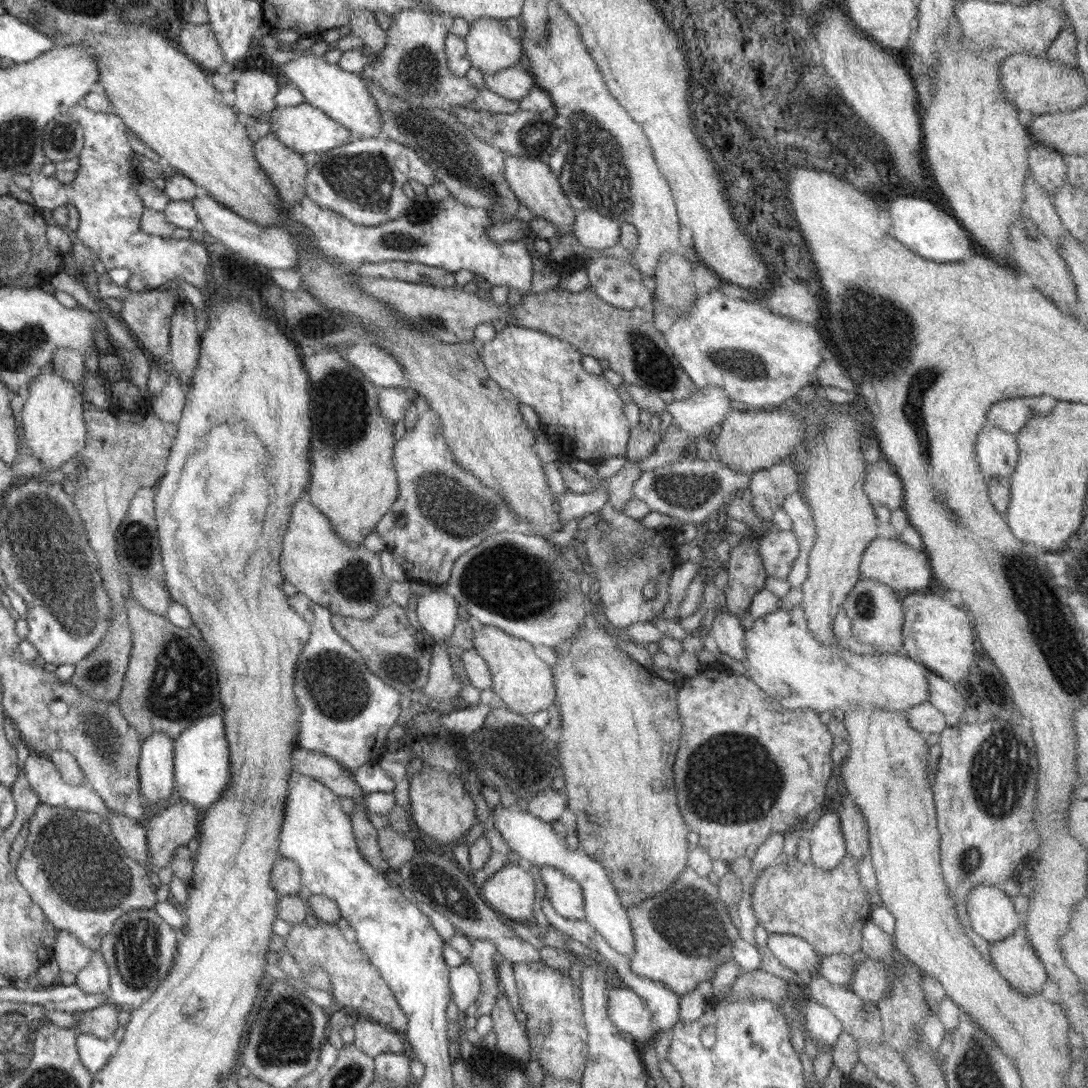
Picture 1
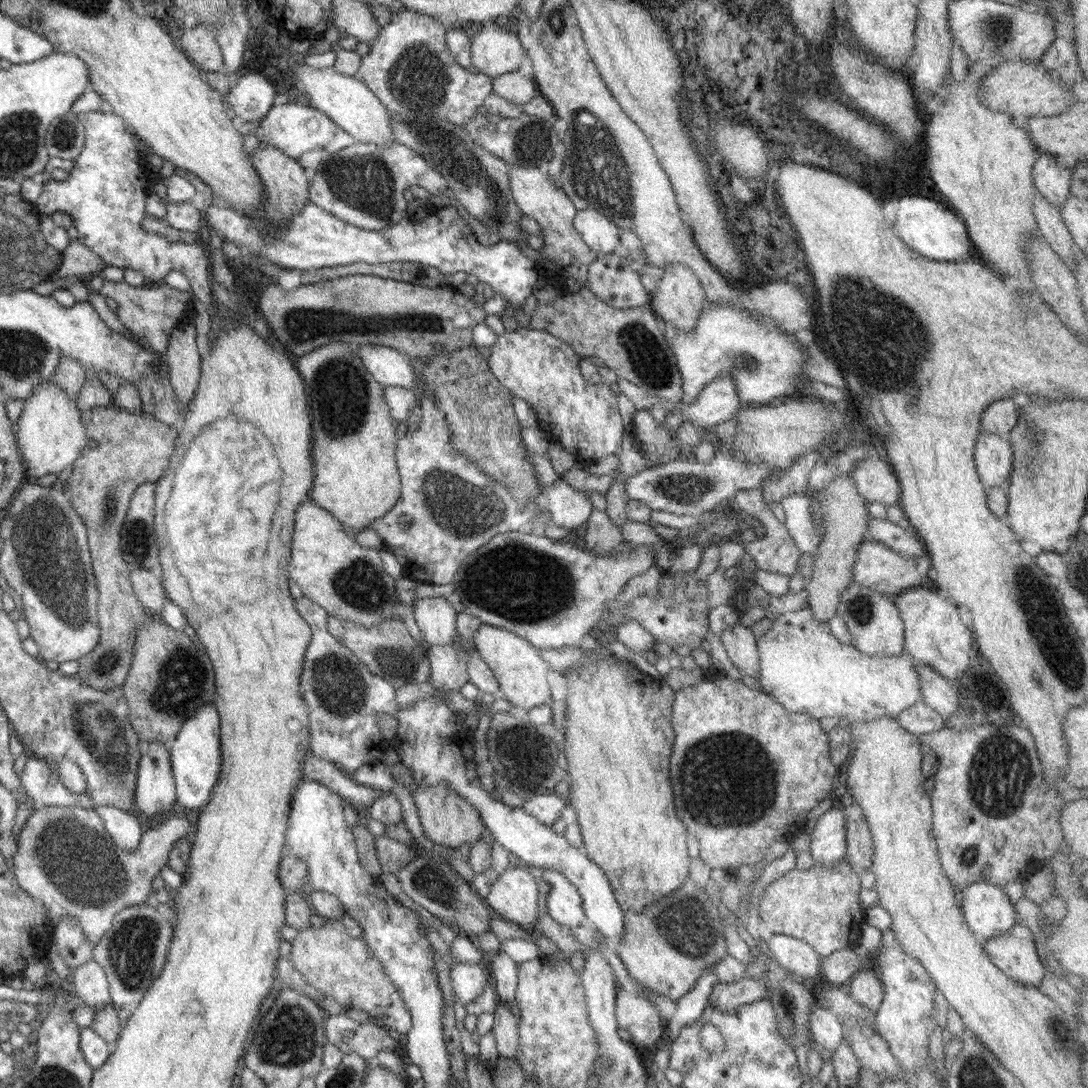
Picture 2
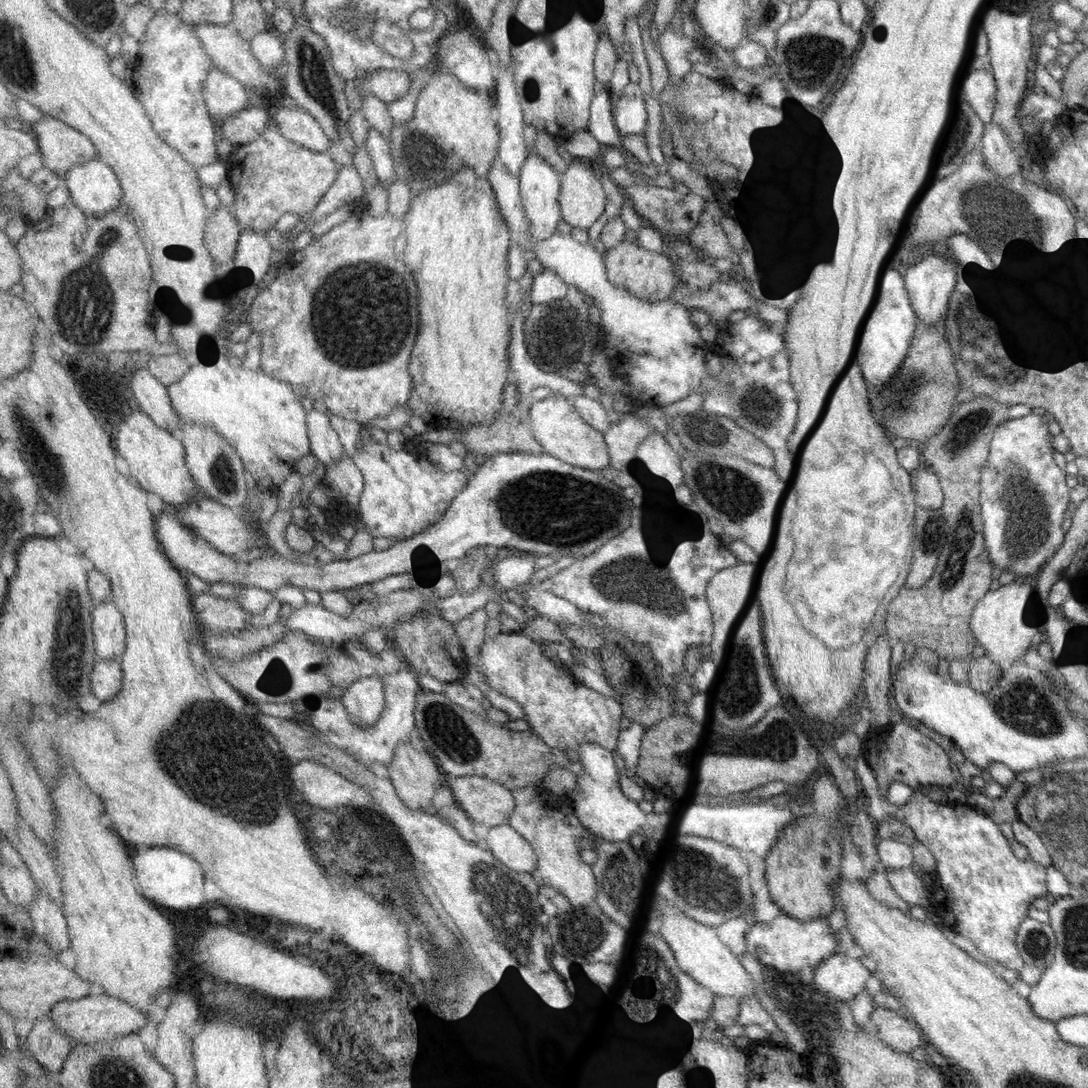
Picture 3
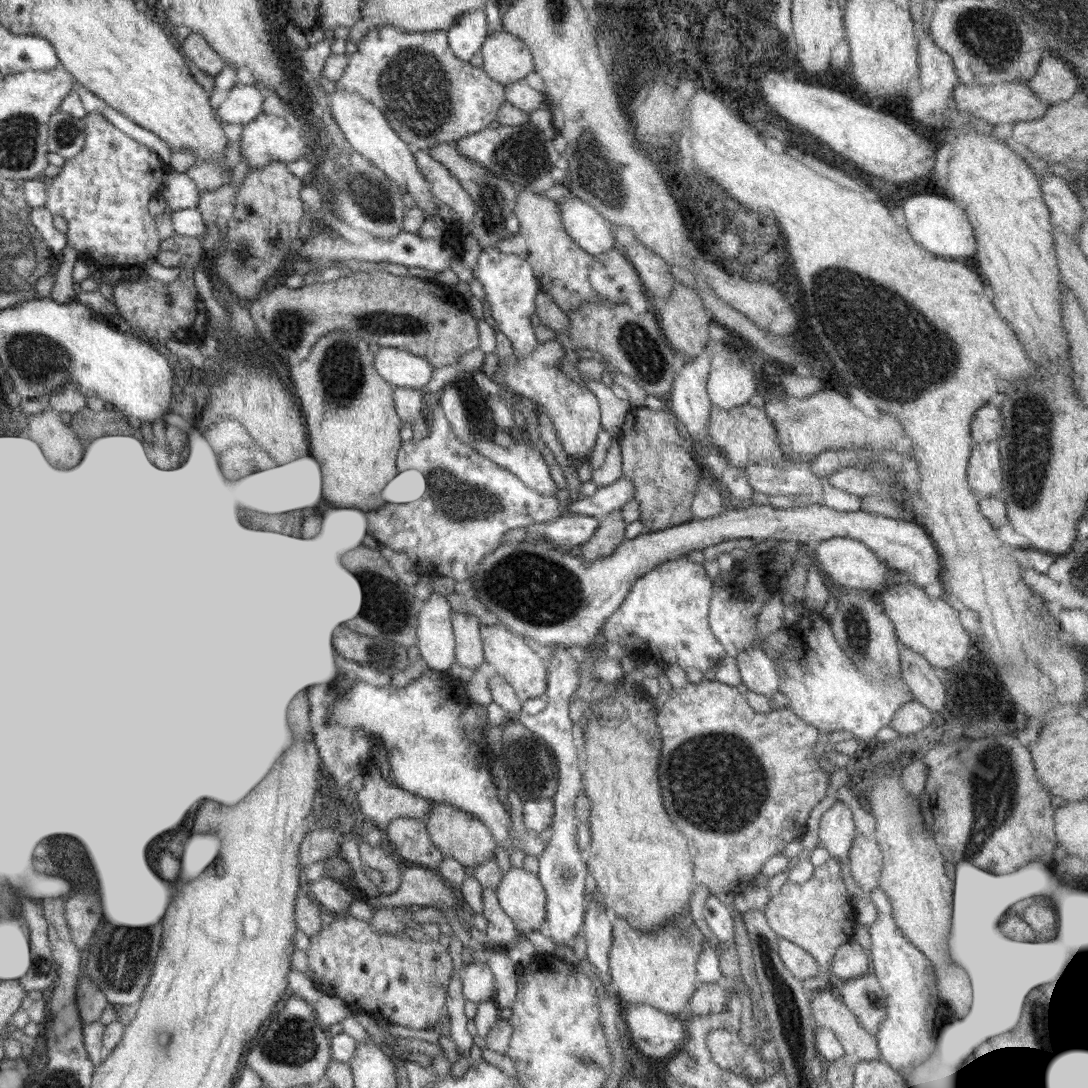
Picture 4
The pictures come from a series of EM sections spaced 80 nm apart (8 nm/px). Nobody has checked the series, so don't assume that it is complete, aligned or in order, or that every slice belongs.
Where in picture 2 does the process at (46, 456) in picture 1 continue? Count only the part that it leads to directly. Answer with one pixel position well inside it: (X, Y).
(51, 435)

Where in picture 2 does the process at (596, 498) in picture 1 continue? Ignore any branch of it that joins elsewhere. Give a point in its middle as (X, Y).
(569, 508)

